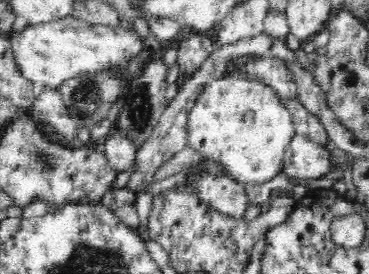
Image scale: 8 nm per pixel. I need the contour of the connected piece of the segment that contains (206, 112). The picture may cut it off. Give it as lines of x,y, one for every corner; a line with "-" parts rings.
226,75
206,83
196,97
186,117
185,146
198,151
204,160
220,163
227,173
224,175
239,184
266,183
283,171
283,155
295,134
291,113
272,86

